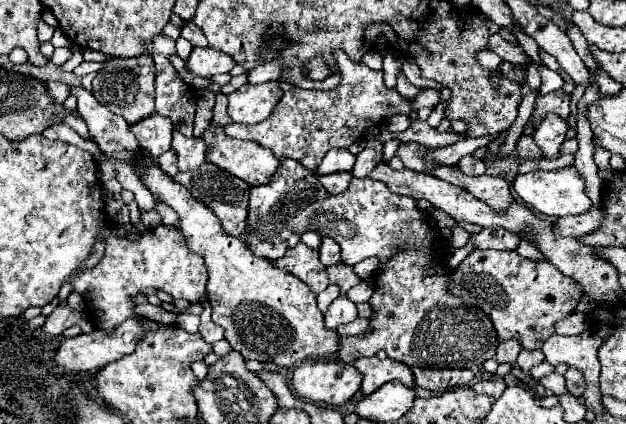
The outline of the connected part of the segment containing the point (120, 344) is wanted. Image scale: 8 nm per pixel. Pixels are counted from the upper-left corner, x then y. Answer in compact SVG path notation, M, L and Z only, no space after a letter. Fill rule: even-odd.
M129 318L123 324L119 324L111 334L105 334L103 330L93 330L89 334L79 334L75 338L67 338L59 344L55 356L53 356L53 366L61 368L63 372L91 372L91 370L99 370L101 366L105 366L107 362L119 360L125 354L131 354L135 344L139 342L139 338L143 336L145 330L153 330L157 322L153 320L145 320L139 322L137 318Z

